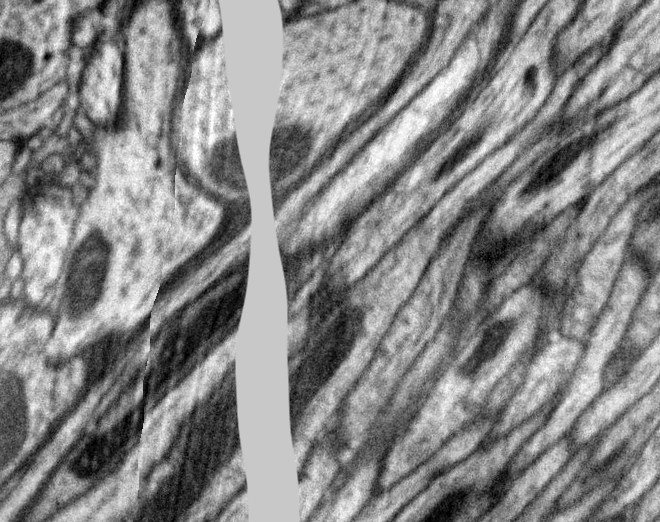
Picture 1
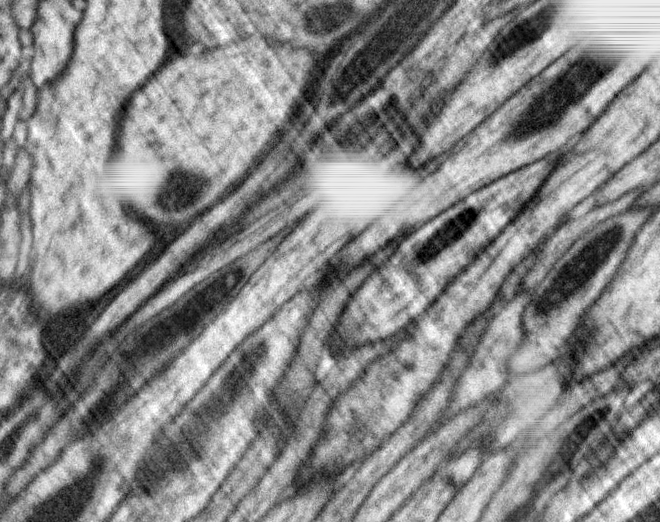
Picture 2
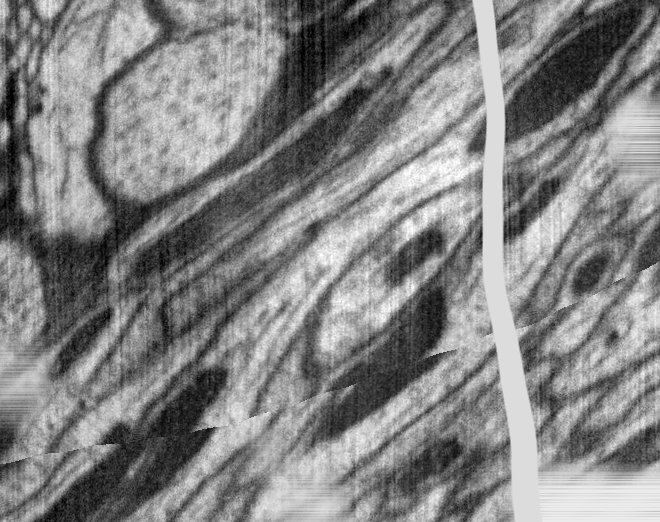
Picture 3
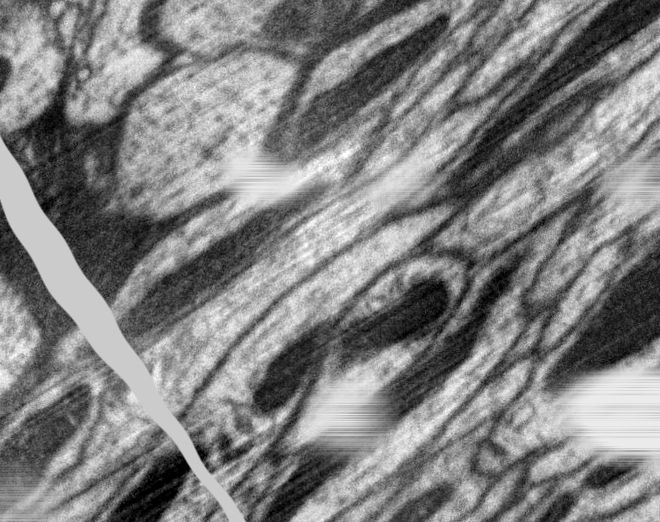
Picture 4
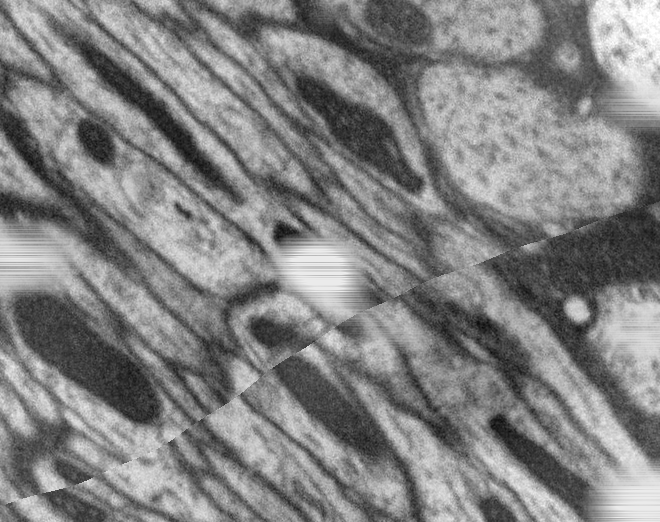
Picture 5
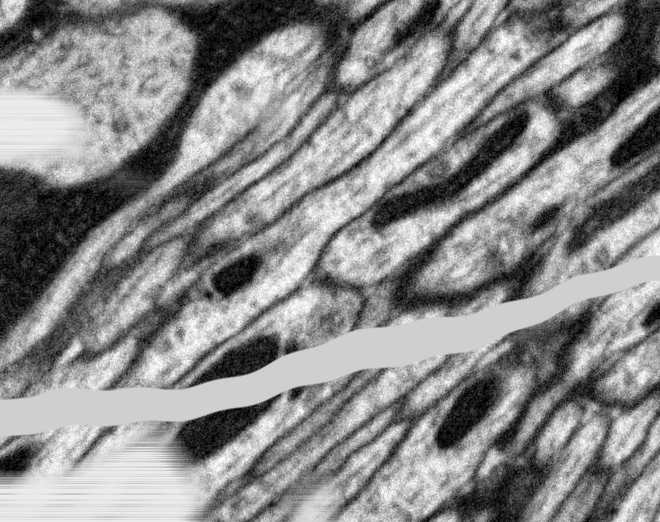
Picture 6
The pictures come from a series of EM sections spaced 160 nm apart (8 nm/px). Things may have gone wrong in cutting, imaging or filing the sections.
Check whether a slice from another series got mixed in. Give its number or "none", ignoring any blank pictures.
none

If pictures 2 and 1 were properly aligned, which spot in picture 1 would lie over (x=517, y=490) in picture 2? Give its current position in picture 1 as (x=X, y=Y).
(x=593, y=461)

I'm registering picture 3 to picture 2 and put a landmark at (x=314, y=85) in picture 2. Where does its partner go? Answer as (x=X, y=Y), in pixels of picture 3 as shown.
(x=321, y=56)

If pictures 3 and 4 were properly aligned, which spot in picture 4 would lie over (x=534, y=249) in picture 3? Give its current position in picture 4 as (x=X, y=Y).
(x=543, y=266)

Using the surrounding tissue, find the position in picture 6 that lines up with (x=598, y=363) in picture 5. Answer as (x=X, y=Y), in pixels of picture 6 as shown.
(x=1, y=285)

